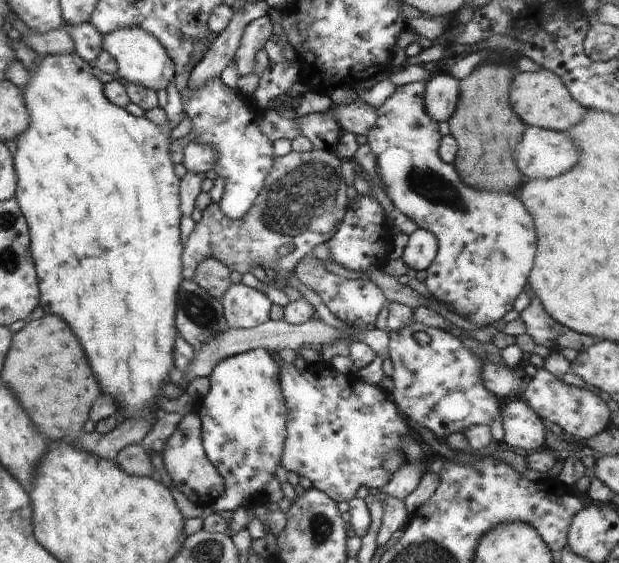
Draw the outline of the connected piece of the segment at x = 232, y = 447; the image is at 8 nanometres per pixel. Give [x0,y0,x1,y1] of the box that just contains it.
[198,348,288,537]

